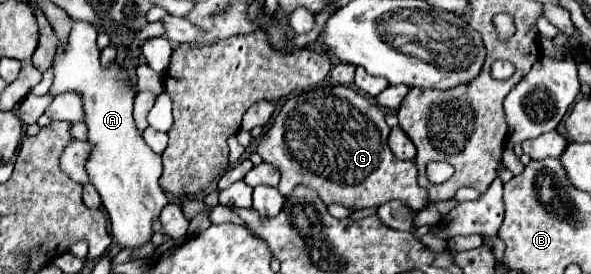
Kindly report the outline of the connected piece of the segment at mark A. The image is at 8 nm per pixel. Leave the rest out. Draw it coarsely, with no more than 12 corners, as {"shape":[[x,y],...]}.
{"shape":[[89,22],[59,46],[51,94],[83,96],[85,164],[121,248],[169,202],[133,122],[133,84]]}

